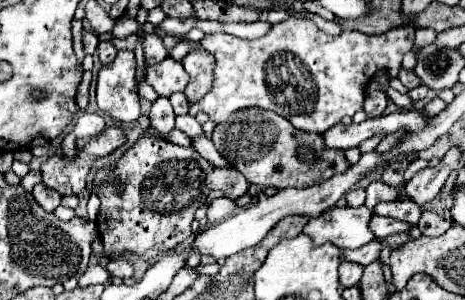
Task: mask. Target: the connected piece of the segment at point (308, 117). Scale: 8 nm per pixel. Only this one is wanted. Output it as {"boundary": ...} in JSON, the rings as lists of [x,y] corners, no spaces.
{"boundary":[[[288,17],[286,21],[272,25],[264,37],[258,37],[252,41],[246,41],[228,33],[204,35],[200,39],[200,45],[204,51],[214,55],[216,63],[214,63],[214,83],[210,93],[204,95],[204,99],[200,101],[202,105],[200,111],[208,113],[214,123],[222,123],[238,109],[260,107],[260,109],[270,109],[274,113],[280,113],[300,131],[324,133],[332,125],[340,123],[342,117],[346,115],[352,117],[356,111],[362,109],[364,87],[378,71],[386,71],[391,78],[396,78],[404,53],[412,49],[414,31],[416,29],[412,25],[400,25],[382,35],[342,31],[340,35],[334,37],[320,31],[312,21]]]}

